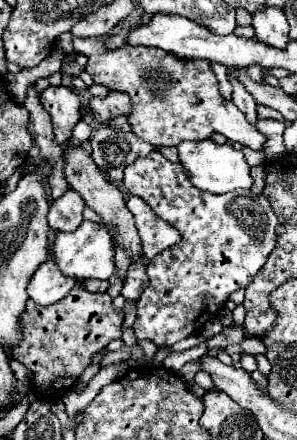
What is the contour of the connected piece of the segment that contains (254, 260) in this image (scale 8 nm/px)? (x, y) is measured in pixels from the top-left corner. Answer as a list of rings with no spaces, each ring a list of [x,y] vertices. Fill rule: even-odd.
[[[153,150],[149,156],[137,158],[131,166],[127,166],[123,186],[129,190],[129,194],[141,196],[161,220],[169,222],[181,232],[179,244],[157,254],[147,264],[149,286],[139,296],[137,318],[133,324],[137,340],[151,340],[157,346],[173,346],[175,342],[187,338],[189,334],[199,332],[203,320],[207,322],[215,320],[233,290],[247,288],[247,284],[253,280],[257,270],[267,262],[267,256],[275,248],[277,216],[269,200],[261,194],[253,194],[251,190],[241,190],[241,192],[233,190],[221,196],[211,192],[201,192],[189,182],[181,164],[169,162],[159,150]]]

